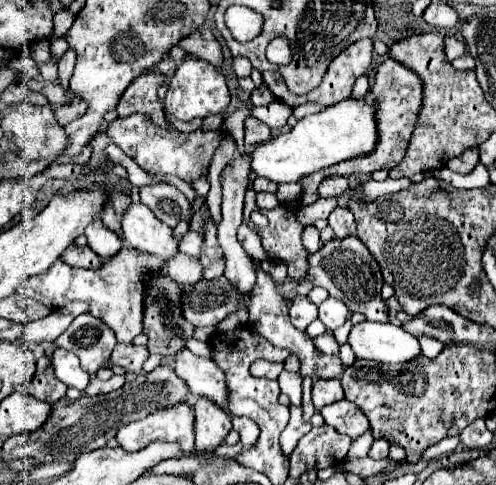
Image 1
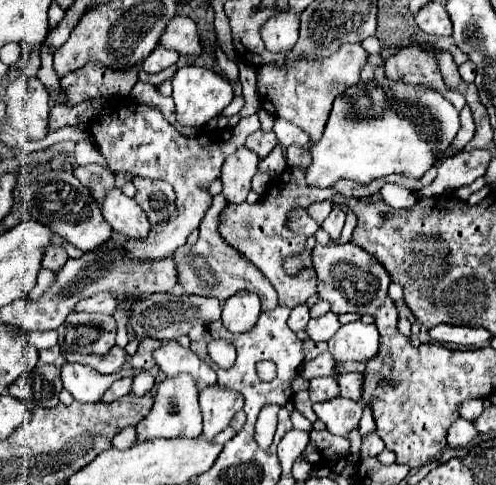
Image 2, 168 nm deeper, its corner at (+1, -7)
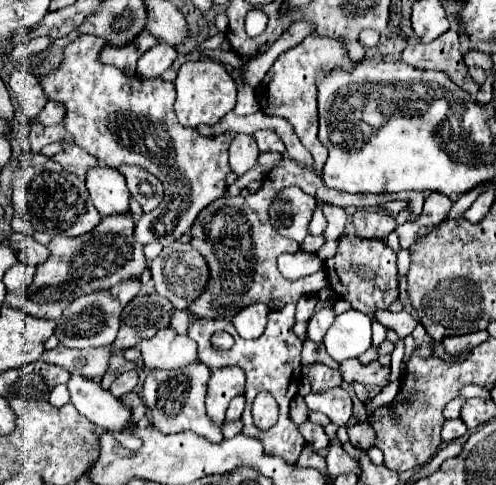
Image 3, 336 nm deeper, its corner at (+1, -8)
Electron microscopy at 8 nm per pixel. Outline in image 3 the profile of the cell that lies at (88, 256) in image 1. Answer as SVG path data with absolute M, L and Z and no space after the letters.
M14 232L10 238L8 238L8 244L14 246L18 250L18 260L24 262L24 264L42 264L48 260L50 256L50 250L42 244L38 244L34 238L30 236L22 236L18 232Z

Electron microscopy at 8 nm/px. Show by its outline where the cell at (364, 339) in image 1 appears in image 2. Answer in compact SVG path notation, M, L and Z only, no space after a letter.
M360 319L340 325L328 341L328 351L334 361L370 361L378 355L378 329Z

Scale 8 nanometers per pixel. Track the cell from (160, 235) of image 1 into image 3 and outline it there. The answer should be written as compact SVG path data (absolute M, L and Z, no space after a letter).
M96 166L88 170L86 188L100 216L106 218L112 214L130 212L130 206L128 206L130 192L126 188L124 176L118 170L106 168L106 166Z

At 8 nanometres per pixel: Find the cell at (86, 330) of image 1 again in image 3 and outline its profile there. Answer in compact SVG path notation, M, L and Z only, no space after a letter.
M98 290L88 296L80 296L64 310L62 318L56 324L54 336L60 340L62 346L78 348L78 350L96 348L96 346L110 346L118 334L120 312L122 312L122 306L106 290Z

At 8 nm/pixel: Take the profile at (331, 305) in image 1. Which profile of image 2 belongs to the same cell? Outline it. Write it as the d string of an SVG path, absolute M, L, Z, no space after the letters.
M326 313L318 319L310 319L308 325L306 325L306 333L312 341L328 341L340 327L340 321L338 321L338 315L336 313Z

